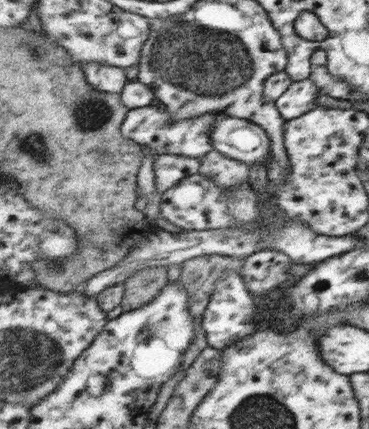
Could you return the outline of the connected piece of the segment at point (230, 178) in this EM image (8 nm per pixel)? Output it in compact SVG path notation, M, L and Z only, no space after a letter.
M215 150L200 159L202 160L200 173L213 179L213 182L224 190L236 187L241 183L249 183L251 180L250 166L246 162L229 158Z

